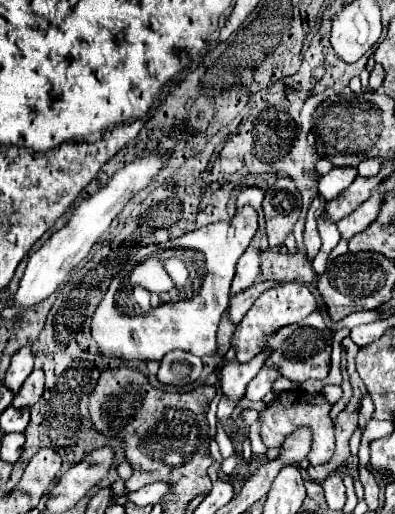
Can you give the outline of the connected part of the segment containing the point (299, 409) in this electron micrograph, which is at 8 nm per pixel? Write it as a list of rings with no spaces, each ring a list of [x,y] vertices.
[[[300,388],[278,394],[262,412],[260,412],[260,438],[268,448],[278,448],[288,434],[298,430],[300,426],[306,426],[312,430],[314,436],[314,450],[308,454],[310,464],[324,464],[332,458],[334,452],[334,430],[332,430],[332,418],[330,418],[332,404],[322,394],[308,394]]]

